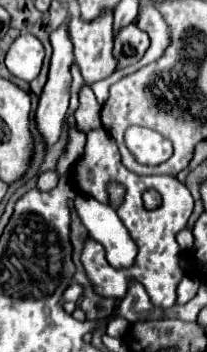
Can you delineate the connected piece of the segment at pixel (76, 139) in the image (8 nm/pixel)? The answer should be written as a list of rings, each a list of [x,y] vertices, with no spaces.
[[[75,117],[69,119],[69,125],[71,125],[69,145],[67,145],[65,155],[63,155],[63,157],[59,159],[59,163],[57,163],[57,173],[59,173],[59,175],[65,175],[67,169],[83,157],[83,147],[85,147],[85,133],[79,133],[79,131],[75,129]]]

